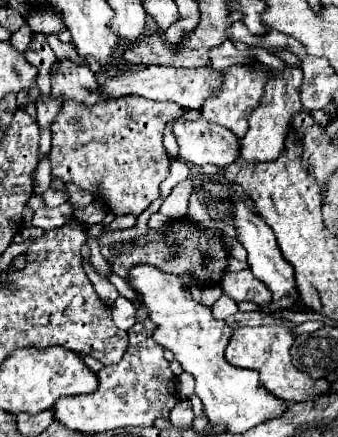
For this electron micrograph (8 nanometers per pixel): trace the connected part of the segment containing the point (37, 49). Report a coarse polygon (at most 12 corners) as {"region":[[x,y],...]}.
{"region":[[42,33],[32,34],[25,57],[38,69],[41,94],[51,91],[57,57]]}

